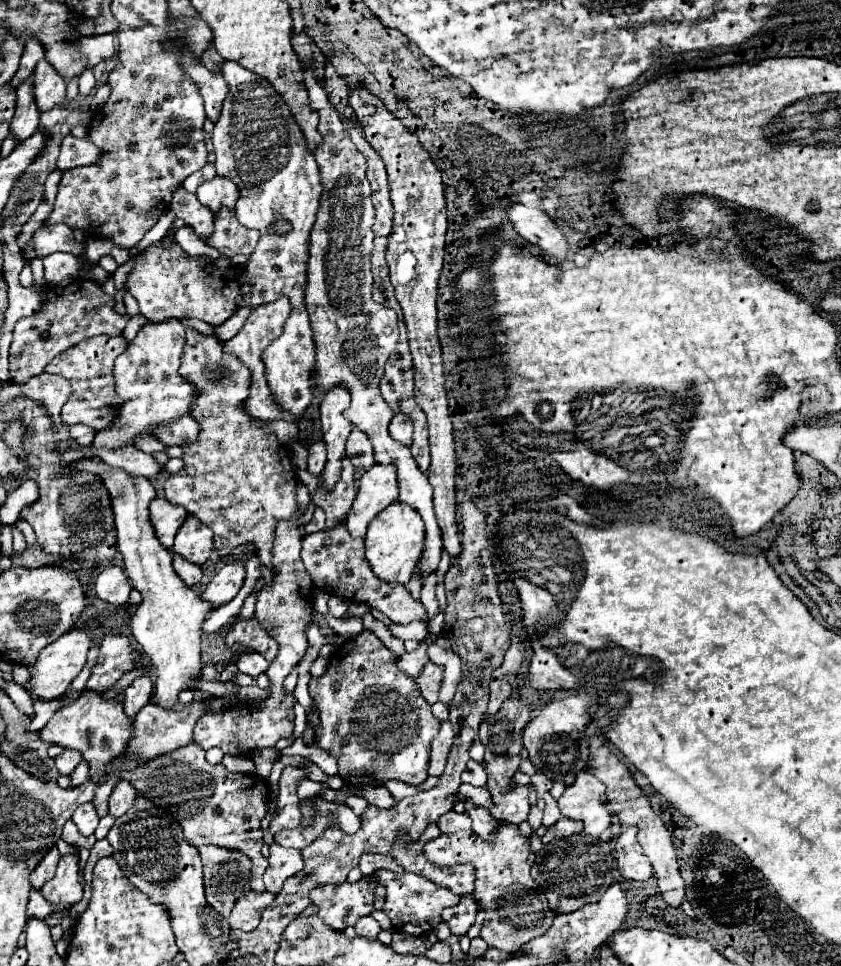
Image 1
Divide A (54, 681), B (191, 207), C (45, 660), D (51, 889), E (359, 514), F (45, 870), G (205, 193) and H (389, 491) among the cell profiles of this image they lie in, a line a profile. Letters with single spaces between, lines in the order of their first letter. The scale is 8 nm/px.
A C
B
D
E H
F
G

